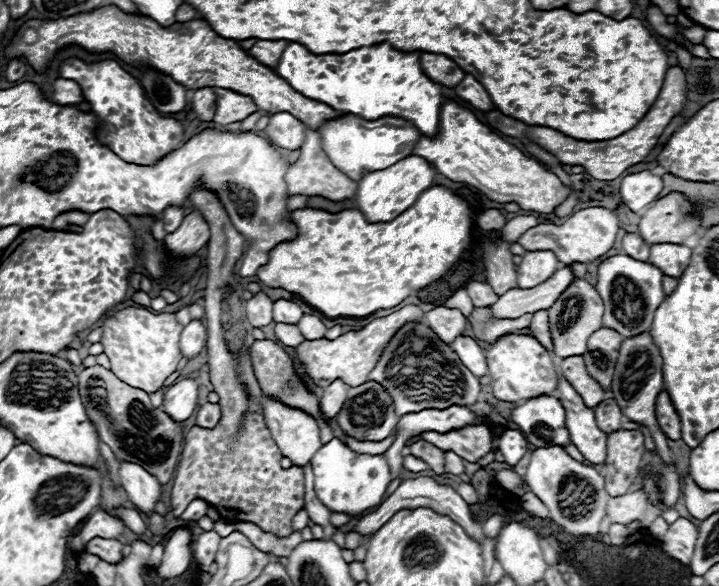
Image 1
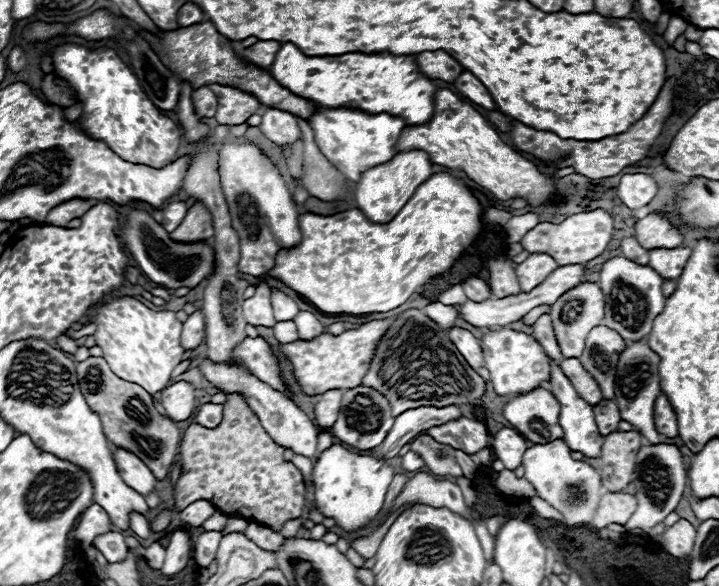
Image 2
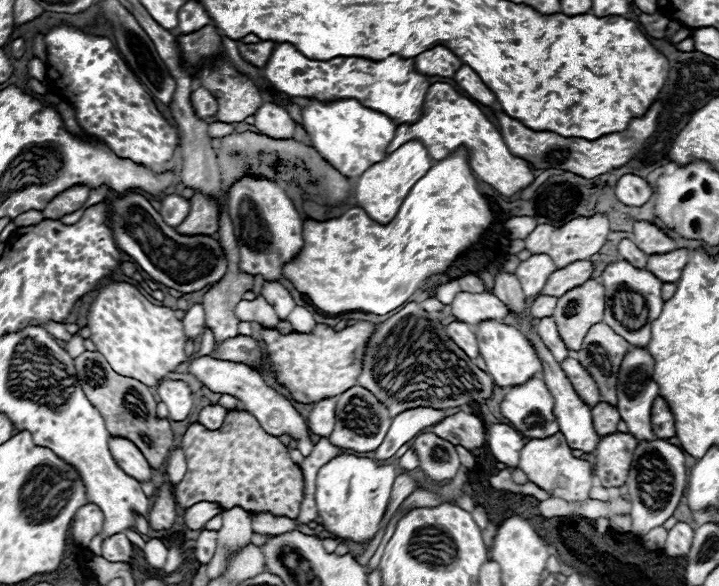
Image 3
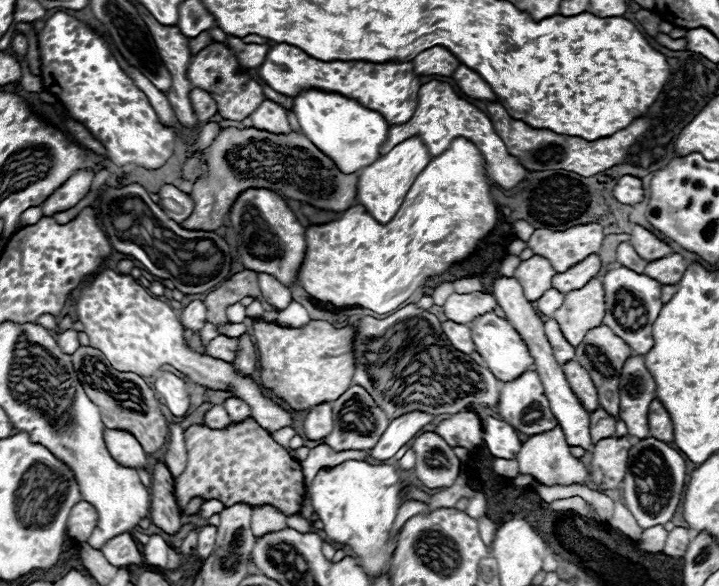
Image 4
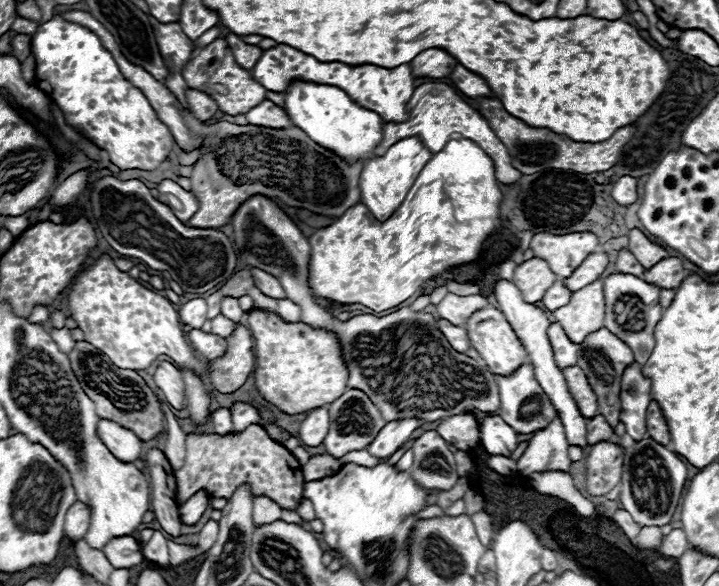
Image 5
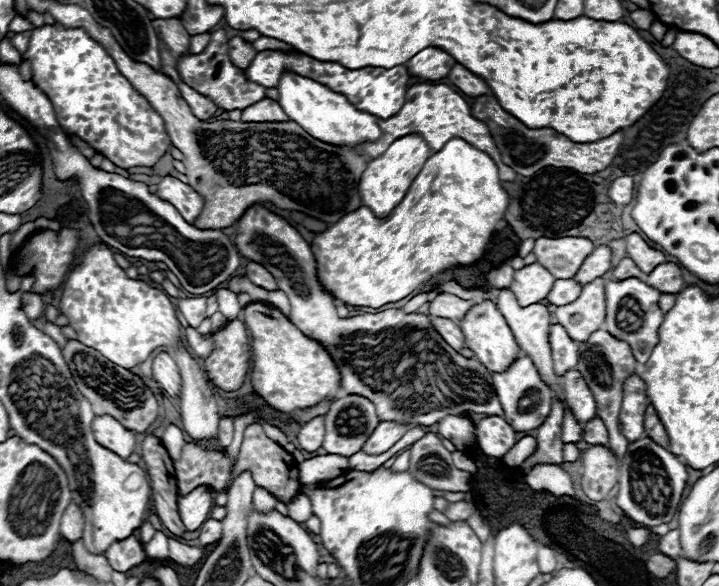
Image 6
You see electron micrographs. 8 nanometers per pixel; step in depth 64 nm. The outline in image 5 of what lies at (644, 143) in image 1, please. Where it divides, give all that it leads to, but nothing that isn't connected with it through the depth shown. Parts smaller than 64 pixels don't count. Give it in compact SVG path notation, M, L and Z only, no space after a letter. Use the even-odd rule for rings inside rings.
M482 98L478 112L490 122L490 128L498 134L500 142L506 146L508 154L512 156L514 168L522 170L522 174L534 174L534 172L542 172L550 168L574 170L578 174L604 172L618 162L622 148L630 142L630 138L636 132L636 126L624 126L616 130L608 140L602 140L602 142L574 142L548 128L532 128L524 124L522 120L510 116L498 98Z

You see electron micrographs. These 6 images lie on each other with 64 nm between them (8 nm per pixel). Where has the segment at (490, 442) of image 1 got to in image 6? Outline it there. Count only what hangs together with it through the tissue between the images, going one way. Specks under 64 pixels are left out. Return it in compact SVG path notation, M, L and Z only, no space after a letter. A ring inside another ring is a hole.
M446 416L438 422L438 434L450 440L458 450L466 450L476 442L474 422L466 416Z

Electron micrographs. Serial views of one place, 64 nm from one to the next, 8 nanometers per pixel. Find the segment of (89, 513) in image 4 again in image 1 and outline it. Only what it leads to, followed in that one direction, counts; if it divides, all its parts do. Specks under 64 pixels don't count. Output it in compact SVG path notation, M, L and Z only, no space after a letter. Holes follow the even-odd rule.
M94 512L84 524L78 536L82 538L82 544L90 542L92 538L120 538L124 534L124 524L118 518L112 518L102 512Z

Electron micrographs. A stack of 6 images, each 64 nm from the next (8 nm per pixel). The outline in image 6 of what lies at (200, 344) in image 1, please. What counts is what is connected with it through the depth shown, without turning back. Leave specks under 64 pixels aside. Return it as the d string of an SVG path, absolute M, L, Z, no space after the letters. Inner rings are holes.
M202 296L178 300L178 308L180 308L180 312L182 312L184 318L186 318L186 322L188 322L192 328L198 328L198 326L202 324L202 320L206 318L206 316L204 316L204 312L206 312L206 298L202 298Z

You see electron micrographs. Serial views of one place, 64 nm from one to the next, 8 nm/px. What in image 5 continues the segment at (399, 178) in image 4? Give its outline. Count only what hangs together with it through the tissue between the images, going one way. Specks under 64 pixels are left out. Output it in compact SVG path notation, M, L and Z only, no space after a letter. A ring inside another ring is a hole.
M418 136L404 138L390 146L390 150L384 156L376 156L368 160L360 174L360 202L372 212L378 220L388 220L402 204L406 192L414 184L414 178L420 174L420 170L426 166L426 162L432 158L432 152L424 146L424 142Z

